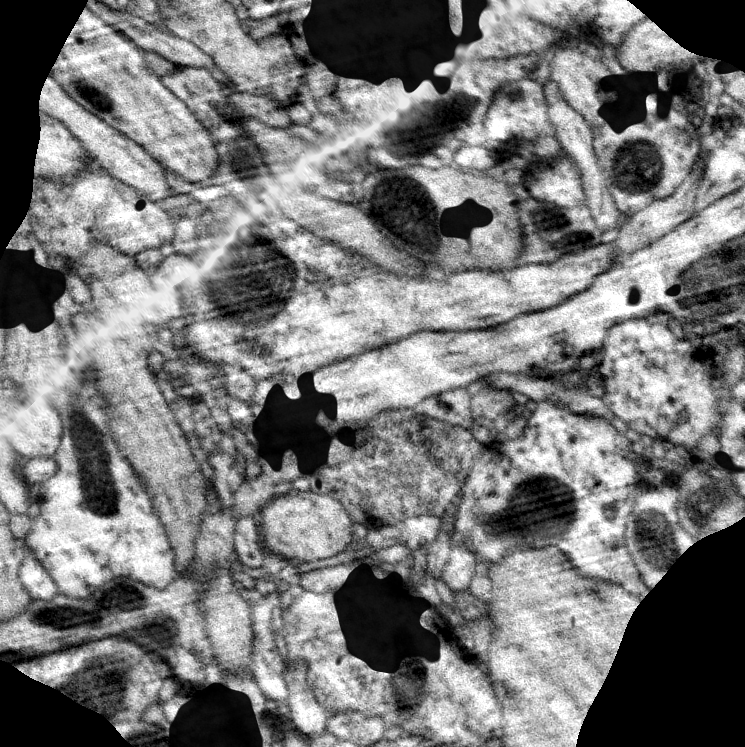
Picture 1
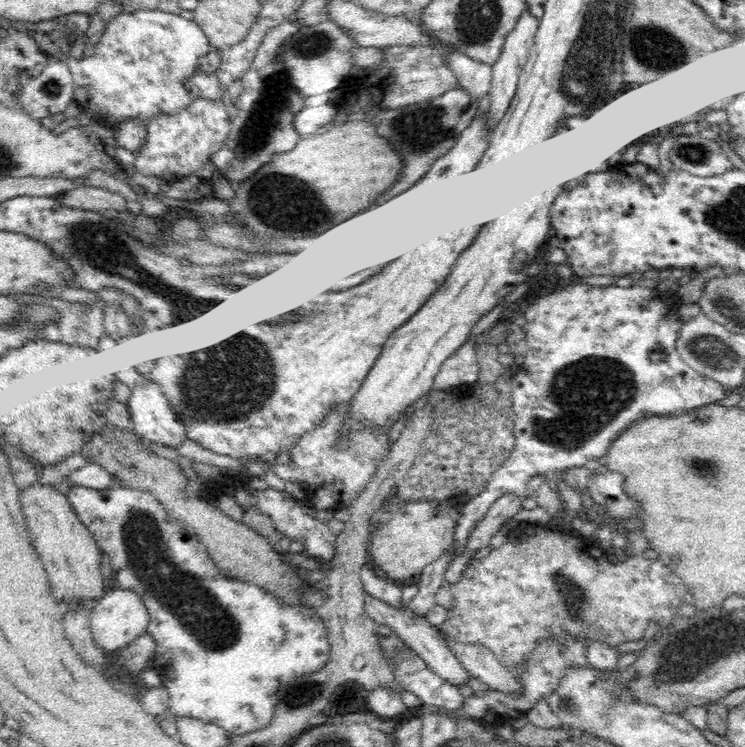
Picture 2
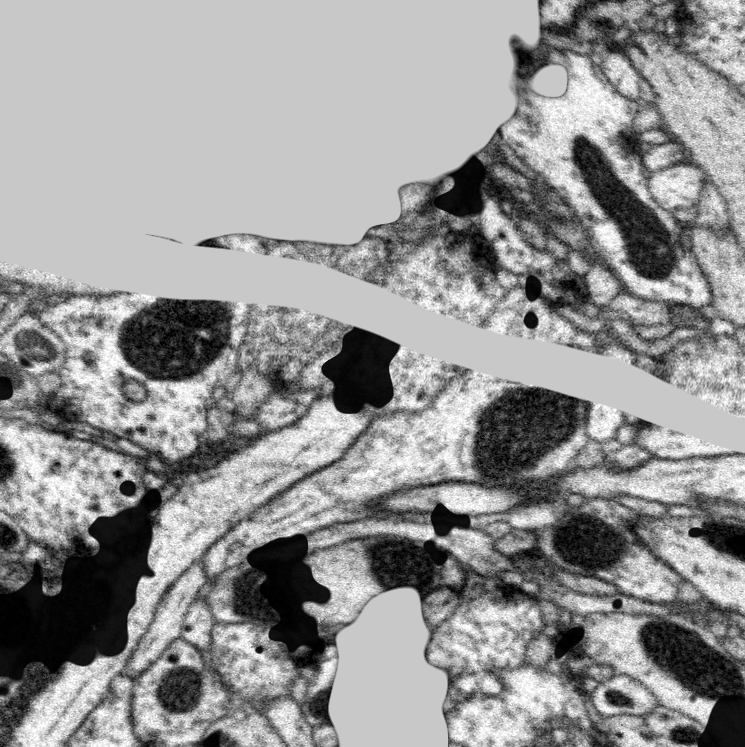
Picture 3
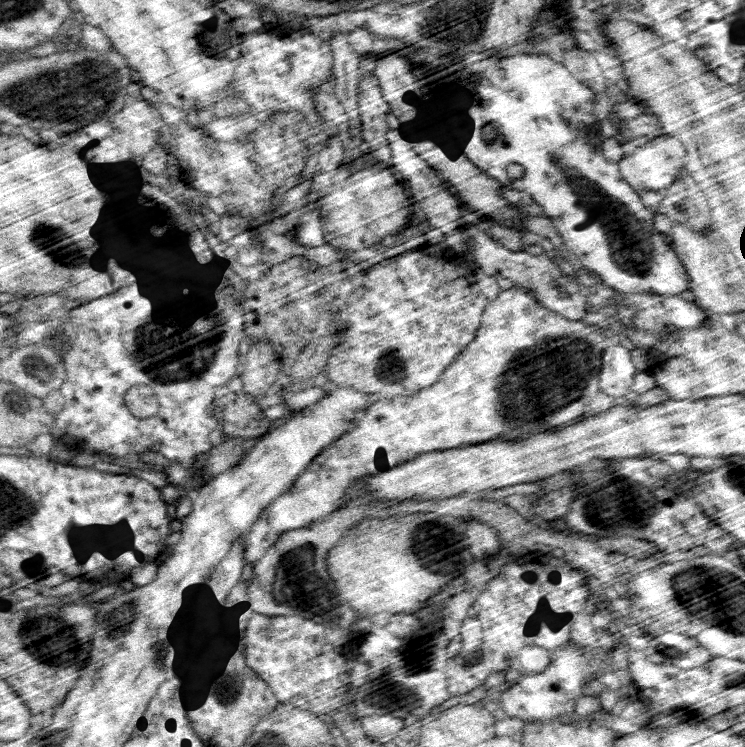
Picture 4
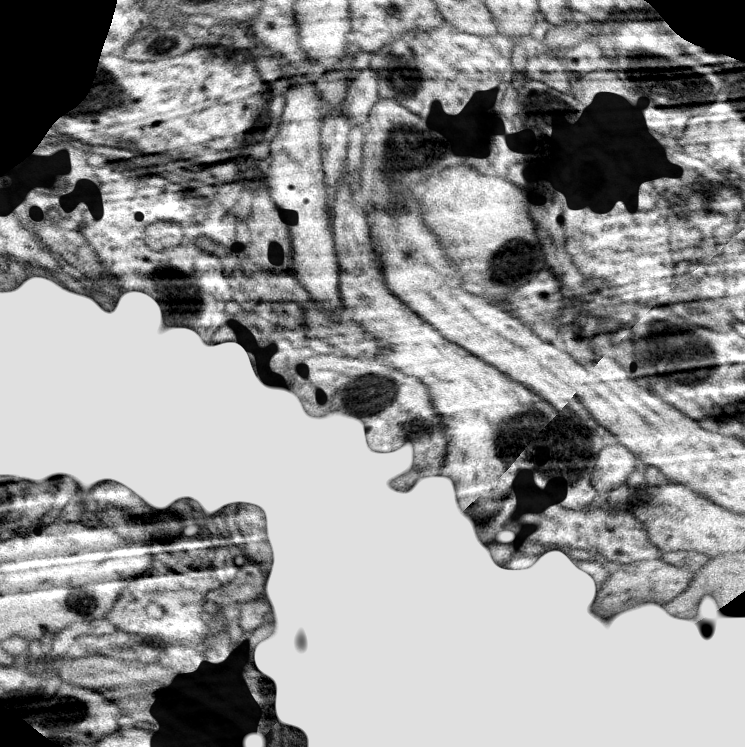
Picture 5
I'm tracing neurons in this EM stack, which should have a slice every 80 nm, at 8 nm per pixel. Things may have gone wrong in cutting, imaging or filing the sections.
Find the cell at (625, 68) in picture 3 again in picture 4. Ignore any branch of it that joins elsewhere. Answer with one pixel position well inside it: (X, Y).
(582, 66)

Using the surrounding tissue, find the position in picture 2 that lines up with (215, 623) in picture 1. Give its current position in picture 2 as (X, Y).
(388, 663)

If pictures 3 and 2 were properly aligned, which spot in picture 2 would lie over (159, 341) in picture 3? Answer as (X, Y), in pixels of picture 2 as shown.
(591, 392)

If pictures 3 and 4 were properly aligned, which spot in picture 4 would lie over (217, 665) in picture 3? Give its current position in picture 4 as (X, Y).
(261, 662)

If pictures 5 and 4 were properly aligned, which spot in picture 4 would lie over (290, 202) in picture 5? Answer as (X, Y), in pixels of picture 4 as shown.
(231, 488)

